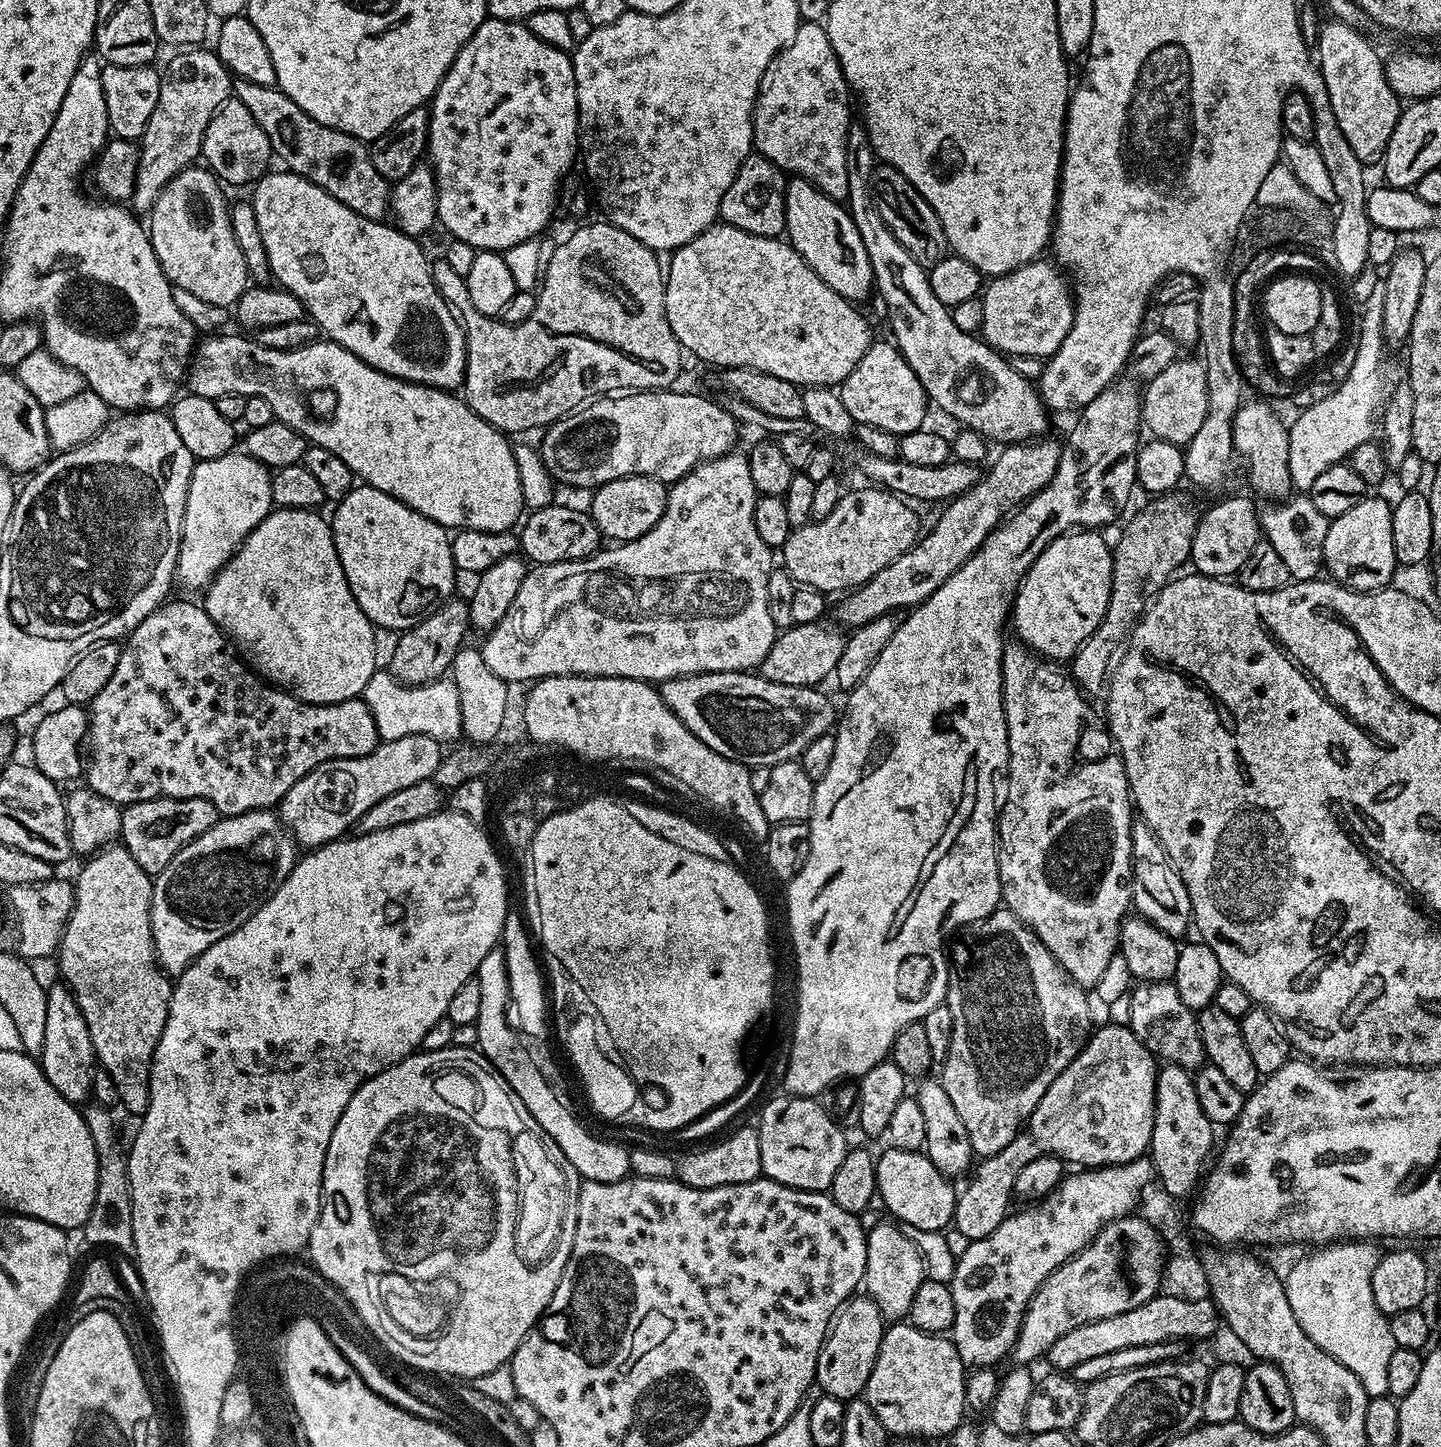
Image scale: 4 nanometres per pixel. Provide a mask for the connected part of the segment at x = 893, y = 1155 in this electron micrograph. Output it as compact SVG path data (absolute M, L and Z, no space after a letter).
M885 1147L884 1153L876 1156L876 1191L879 1203L888 1207L888 1212L901 1225L920 1232L943 1233L953 1223L957 1202L957 1189L952 1189L953 1181L930 1162L923 1151L911 1152Z

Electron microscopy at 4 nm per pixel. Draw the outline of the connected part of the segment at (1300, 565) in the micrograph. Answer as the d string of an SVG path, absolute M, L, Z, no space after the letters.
M1296 494L1283 502L1272 502L1268 509L1260 512L1260 527L1263 539L1274 550L1278 550L1286 570L1290 570L1292 580L1315 580L1324 568L1324 547L1330 523L1329 517L1314 506L1311 495Z

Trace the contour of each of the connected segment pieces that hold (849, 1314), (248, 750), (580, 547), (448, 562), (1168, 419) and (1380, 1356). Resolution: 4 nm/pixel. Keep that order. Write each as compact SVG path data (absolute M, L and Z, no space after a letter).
M857 1294L840 1307L828 1330L828 1337L820 1347L816 1363L814 1382L826 1396L847 1402L863 1393L866 1382L870 1382L870 1370L874 1370L874 1362L878 1362L885 1327L884 1315L867 1294Z
M174 600L161 604L134 631L128 633L120 650L118 667L114 669L114 678L106 682L106 687L90 705L86 744L87 747L92 747L92 761L89 759L86 764L86 784L102 798L119 806L137 804L139 800L153 800L159 796L206 798L215 806L221 817L258 812L279 805L286 790L290 790L290 786L294 786L298 778L310 774L310 770L314 770L322 762L370 754L376 745L381 743L374 714L370 714L363 699L357 698L337 704L303 704L297 696L291 696L288 692L265 682L243 659L238 658L237 653L230 647L228 637L210 619L203 606L199 603L191 604L188 600Z
M554 502L545 508L538 508L527 513L518 532L518 548L533 565L557 564L571 560L584 560L601 551L602 537L591 515L580 508L567 508L561 502Z
M361 483L353 486L335 505L336 513L330 516L334 546L346 574L346 582L358 606L377 629L407 630L435 612L441 604L453 599L458 573L452 557L449 529L438 522L418 514L398 498L382 490Z
M1178 358L1162 374L1147 381L1142 392L1142 420L1157 440L1187 446L1201 429L1207 412L1207 376L1199 359Z
M1351 1239L1347 1242L1333 1242L1317 1247L1309 1256L1304 1256L1292 1269L1289 1270L1288 1276L1283 1277L1286 1298L1290 1302L1290 1310L1294 1310L1294 1318L1298 1318L1298 1326L1306 1330L1310 1342L1322 1346L1326 1354L1330 1354L1350 1374L1362 1382L1368 1397L1388 1395L1386 1386L1388 1364L1390 1363L1390 1354L1394 1354L1397 1348L1394 1342L1394 1334L1390 1334L1388 1325L1389 1317L1374 1306L1374 1290L1370 1290L1370 1278L1374 1266L1378 1266L1382 1252L1376 1249L1375 1243L1366 1240Z

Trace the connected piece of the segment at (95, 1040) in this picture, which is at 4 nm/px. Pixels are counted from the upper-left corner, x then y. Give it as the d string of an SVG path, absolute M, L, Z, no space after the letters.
M123 846L101 848L83 862L84 869L74 876L76 901L58 949L60 972L64 975L61 977L74 994L82 1010L82 1018L86 1018L99 1067L104 1068L110 1078L114 1078L122 1108L139 1118L144 1115L150 1102L152 1059L166 1026L173 985L168 973L156 959L150 926L153 877L148 876L146 870L134 862L134 858L130 858L128 849Z

